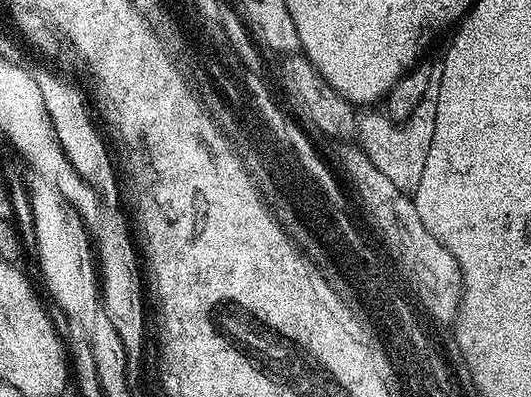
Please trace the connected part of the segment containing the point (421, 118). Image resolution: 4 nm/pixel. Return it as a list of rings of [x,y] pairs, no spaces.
[[[429,95],[402,125],[398,125],[383,113],[360,114],[356,118],[355,139],[358,139],[365,153],[364,158],[373,163],[383,175],[388,176],[402,193],[412,194],[421,181],[422,172],[425,171],[426,156],[433,141],[436,111],[437,101],[434,96]]]

